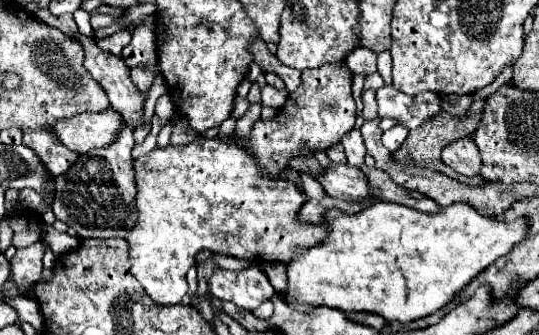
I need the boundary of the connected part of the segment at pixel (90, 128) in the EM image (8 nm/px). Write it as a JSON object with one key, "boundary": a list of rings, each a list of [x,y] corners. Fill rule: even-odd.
{"boundary":[[[107,108],[99,114],[79,114],[71,120],[61,120],[51,128],[57,138],[75,152],[89,152],[93,148],[107,148],[123,128],[123,118],[117,110]]]}

